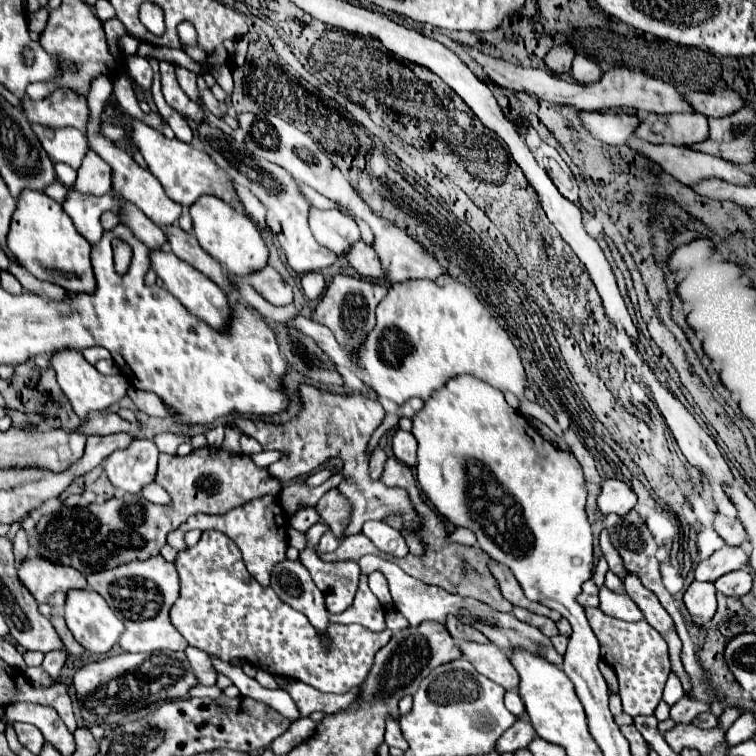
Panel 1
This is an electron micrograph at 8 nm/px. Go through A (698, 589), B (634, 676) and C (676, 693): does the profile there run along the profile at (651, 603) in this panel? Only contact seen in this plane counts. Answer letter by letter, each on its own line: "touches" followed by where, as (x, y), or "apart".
A: apart
B: touches (663, 640)
C: touches (680, 681)

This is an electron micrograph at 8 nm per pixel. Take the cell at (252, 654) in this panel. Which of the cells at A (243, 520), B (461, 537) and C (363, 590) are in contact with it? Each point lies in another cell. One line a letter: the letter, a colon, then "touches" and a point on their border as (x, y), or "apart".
A: touches (241, 555)
B: apart
C: touches (359, 624)

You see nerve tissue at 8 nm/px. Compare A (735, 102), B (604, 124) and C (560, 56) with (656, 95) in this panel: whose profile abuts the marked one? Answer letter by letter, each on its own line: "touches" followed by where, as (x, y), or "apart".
A: touches (687, 102)
B: touches (595, 110)
C: touches (552, 73)

